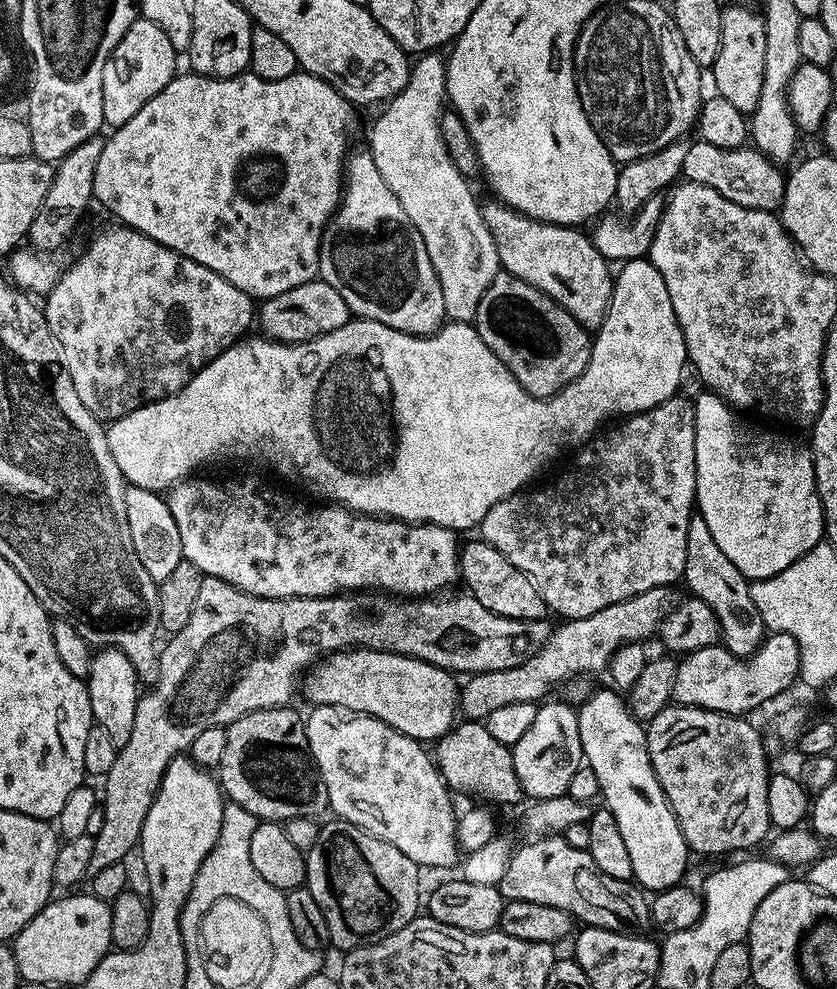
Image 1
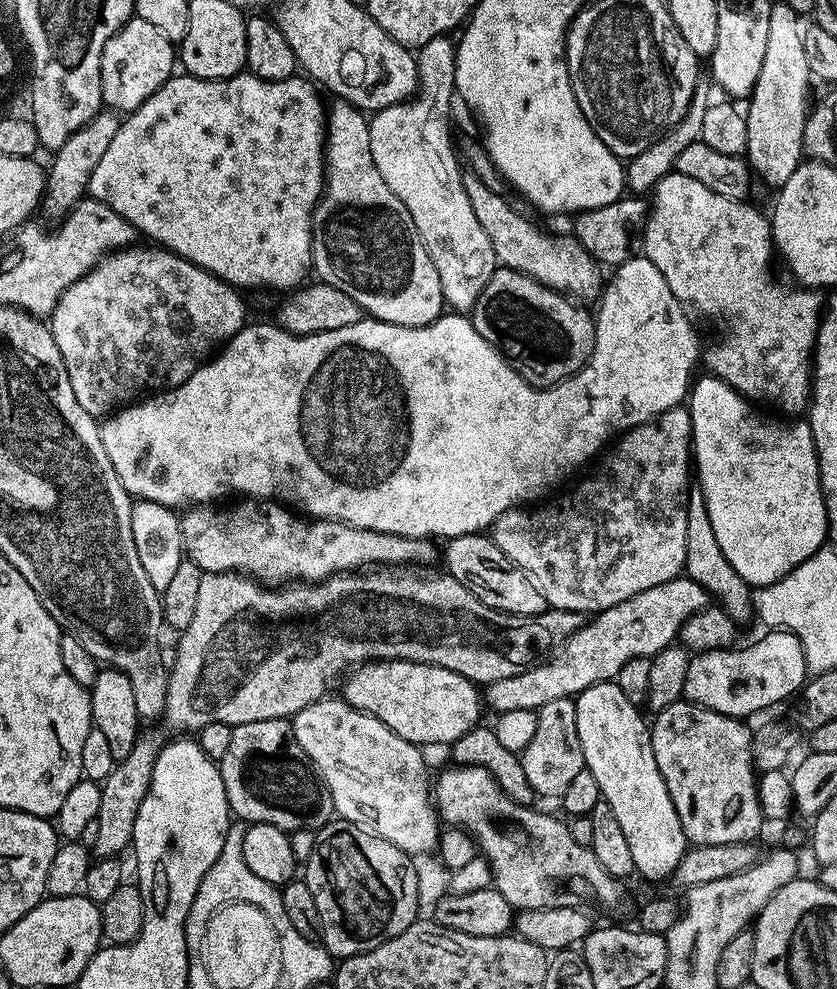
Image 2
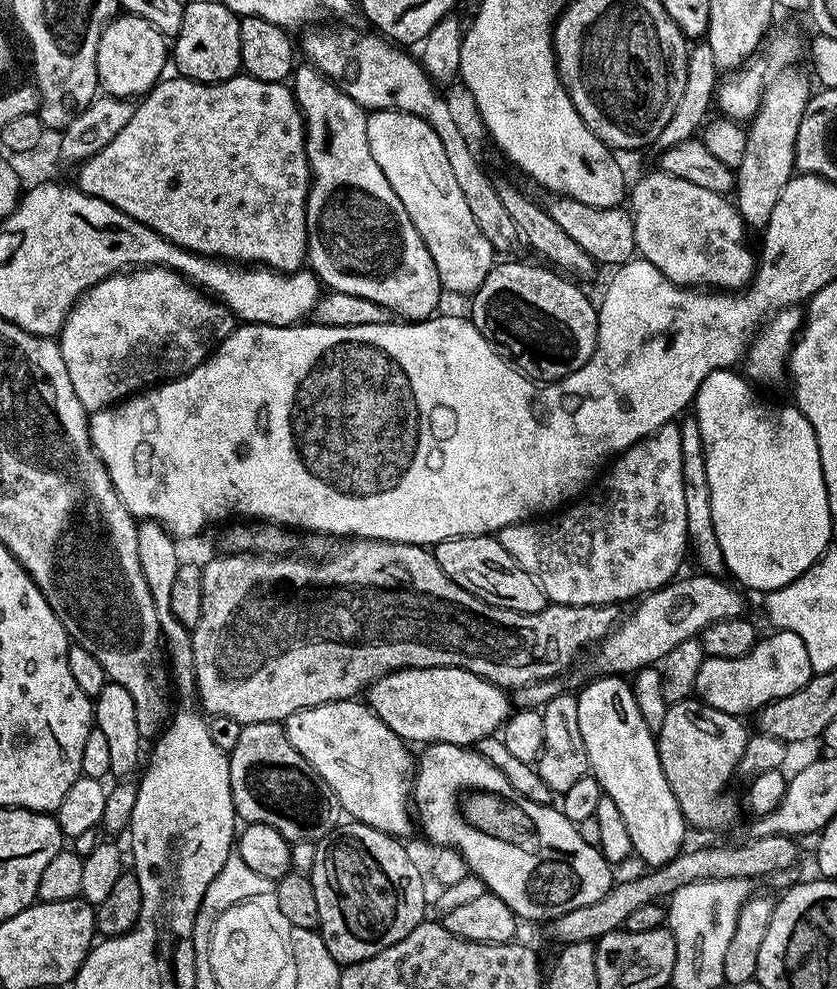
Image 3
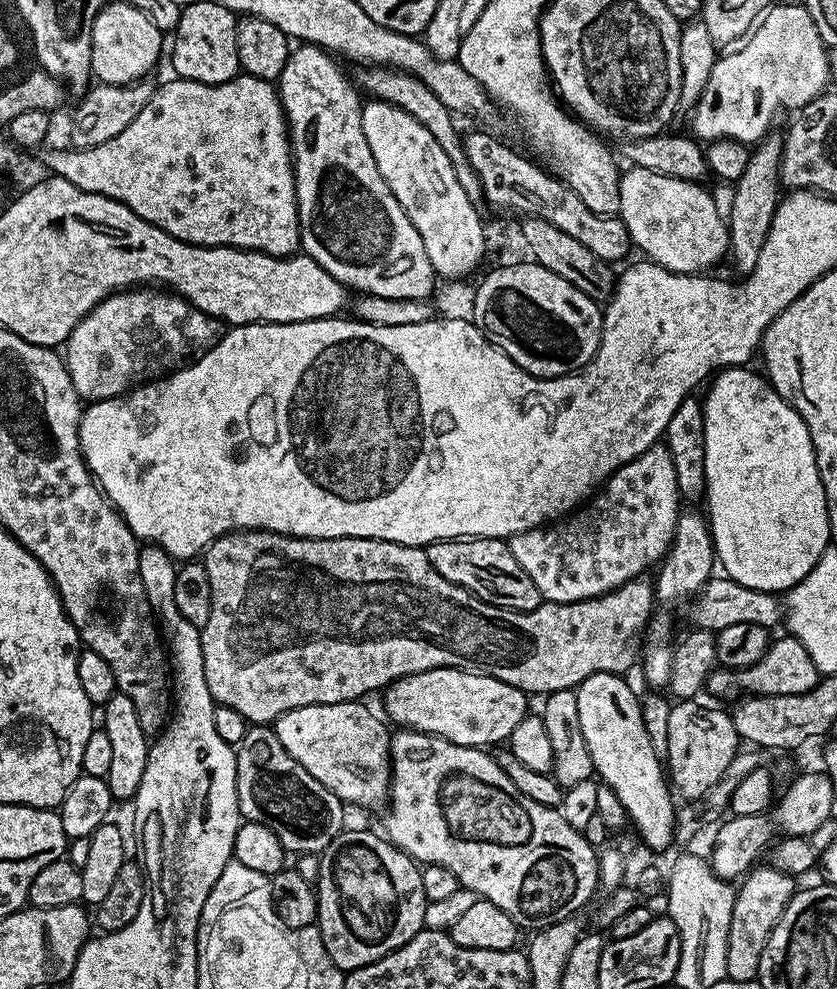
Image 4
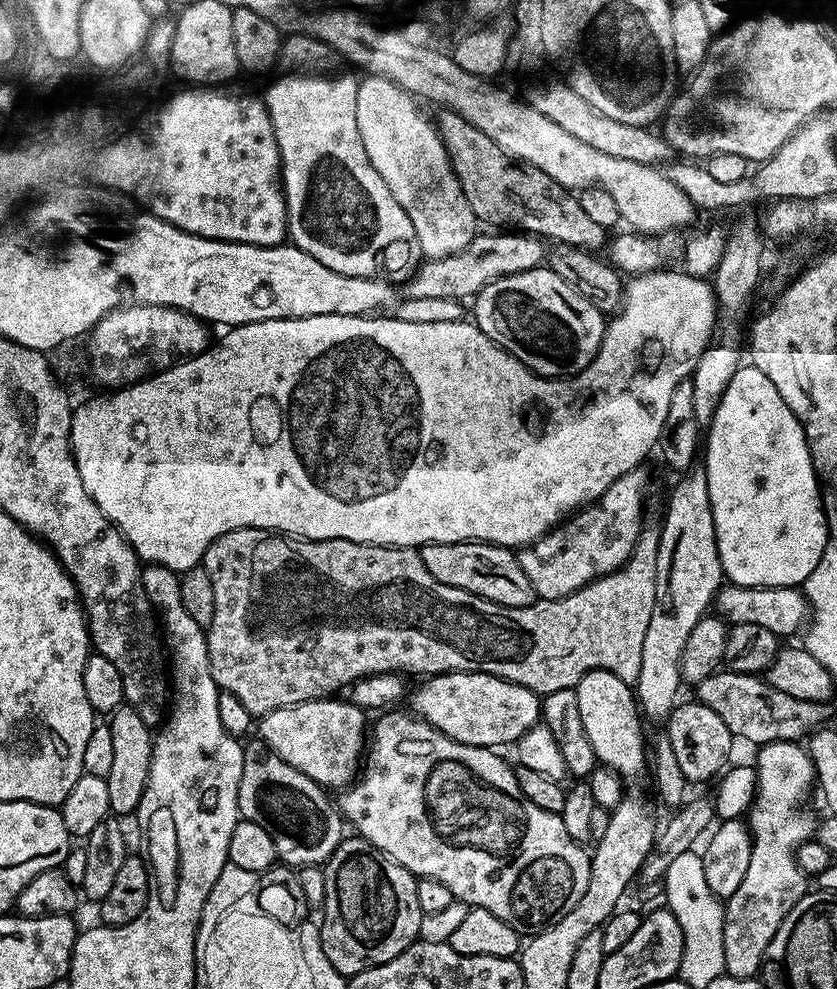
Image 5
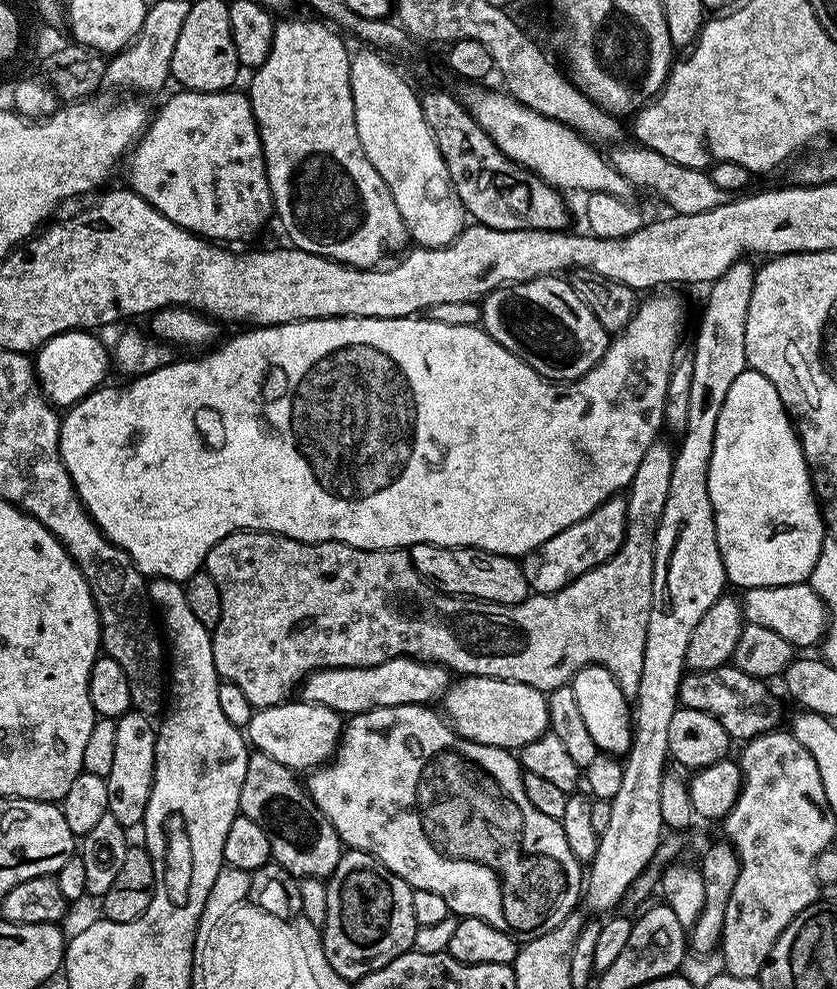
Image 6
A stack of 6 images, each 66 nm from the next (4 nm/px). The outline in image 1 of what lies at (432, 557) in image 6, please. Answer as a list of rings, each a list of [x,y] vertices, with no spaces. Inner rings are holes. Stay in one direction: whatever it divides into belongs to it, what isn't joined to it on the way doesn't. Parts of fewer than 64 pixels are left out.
[[[473,539],[473,544],[464,544],[460,550],[460,580],[465,584],[467,591],[486,610],[494,614],[502,614],[506,618],[514,618],[525,622],[540,620],[544,615],[549,615],[549,608],[542,594],[536,588],[531,577],[525,574],[518,566],[514,566],[505,554],[498,554],[494,546],[490,546],[485,540]]]

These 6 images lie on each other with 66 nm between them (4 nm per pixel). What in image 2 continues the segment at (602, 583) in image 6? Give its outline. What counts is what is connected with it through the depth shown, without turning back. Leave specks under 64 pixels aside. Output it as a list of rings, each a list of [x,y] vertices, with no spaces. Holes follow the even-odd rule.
[[[384,566],[379,570],[364,570],[359,574],[342,572],[328,576],[325,580],[296,582],[291,586],[277,588],[265,586],[260,581],[239,572],[205,572],[198,589],[194,622],[190,622],[186,631],[179,633],[180,641],[176,644],[176,661],[171,661],[170,664],[162,724],[165,724],[172,734],[196,734],[210,722],[226,722],[235,726],[246,722],[262,722],[266,718],[278,718],[279,720],[291,718],[306,706],[325,699],[326,694],[331,693],[328,691],[336,683],[337,687],[349,670],[361,664],[371,664],[374,660],[409,660],[419,664],[437,664],[446,670],[454,670],[462,674],[477,686],[487,686],[502,678],[514,678],[514,674],[522,674],[527,668],[533,668],[535,664],[541,663],[553,649],[563,645],[569,636],[573,636],[577,628],[586,623],[585,613],[582,612],[549,610],[542,613],[541,616],[515,616],[499,612],[486,606],[486,602],[482,602],[474,594],[470,594],[470,590],[466,590],[466,586],[462,586],[462,582],[458,582],[453,576],[443,571],[440,571],[441,573],[432,571],[436,570],[417,570],[412,566]]]

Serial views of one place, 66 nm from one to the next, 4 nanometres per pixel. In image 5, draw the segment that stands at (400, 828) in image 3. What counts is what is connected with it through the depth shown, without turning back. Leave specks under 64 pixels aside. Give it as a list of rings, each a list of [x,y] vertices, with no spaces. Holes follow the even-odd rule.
[[[321,698],[294,706],[279,708],[259,717],[258,736],[282,762],[290,762],[294,770],[302,770],[306,778],[325,789],[343,789],[357,779],[366,752],[365,709],[347,699]]]

